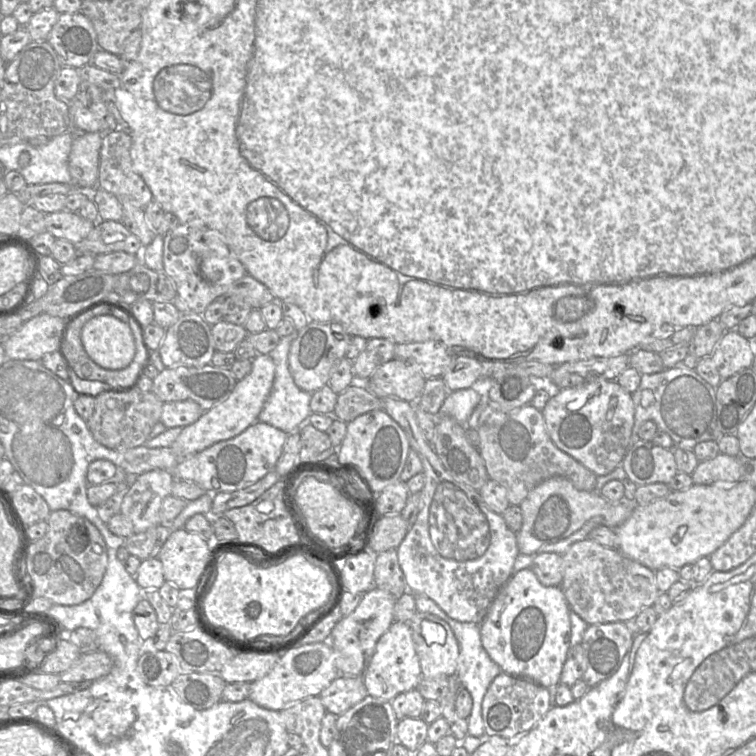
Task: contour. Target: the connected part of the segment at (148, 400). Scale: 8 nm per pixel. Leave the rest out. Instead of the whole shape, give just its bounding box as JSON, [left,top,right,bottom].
[87,387,163,449]

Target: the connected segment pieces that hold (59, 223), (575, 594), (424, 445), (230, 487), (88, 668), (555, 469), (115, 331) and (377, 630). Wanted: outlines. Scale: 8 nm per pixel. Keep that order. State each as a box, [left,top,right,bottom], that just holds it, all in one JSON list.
[[45,210,95,244],[561,538,660,625],[382,397,520,624],[172,421,288,493],[59,651,112,682],[476,404,597,505],[81,315,135,369],[328,585,396,676]]

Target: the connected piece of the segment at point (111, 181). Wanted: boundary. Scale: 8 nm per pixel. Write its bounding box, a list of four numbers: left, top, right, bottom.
[97,130,153,207]

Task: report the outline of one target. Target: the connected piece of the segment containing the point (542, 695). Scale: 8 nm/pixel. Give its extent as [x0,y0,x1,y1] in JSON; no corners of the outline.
[482,671,550,739]

